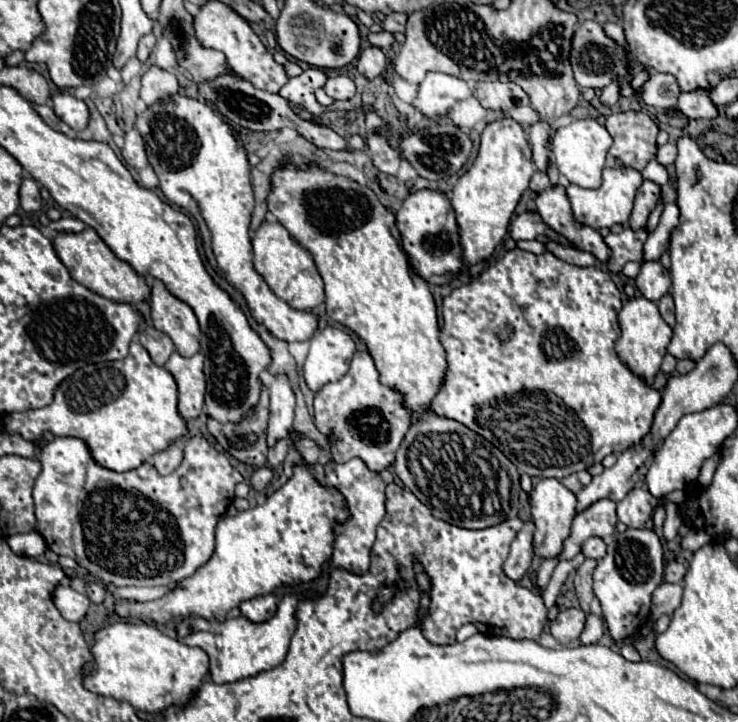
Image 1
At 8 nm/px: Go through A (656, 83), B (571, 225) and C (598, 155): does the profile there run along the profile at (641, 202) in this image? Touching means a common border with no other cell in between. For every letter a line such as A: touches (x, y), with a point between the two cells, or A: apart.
A: apart
B: apart
C: apart

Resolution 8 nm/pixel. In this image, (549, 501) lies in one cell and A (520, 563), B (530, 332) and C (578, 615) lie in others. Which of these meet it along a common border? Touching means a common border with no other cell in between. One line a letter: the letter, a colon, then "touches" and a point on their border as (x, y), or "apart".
A: touches (533, 533)
B: touches (549, 477)
C: apart

